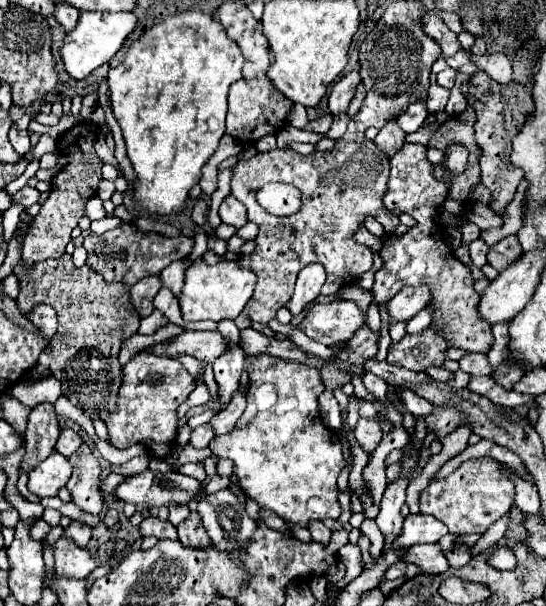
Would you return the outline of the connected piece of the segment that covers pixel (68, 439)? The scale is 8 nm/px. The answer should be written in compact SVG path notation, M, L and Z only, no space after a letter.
M63 429L61 435L59 435L59 441L55 445L55 451L69 457L81 447L81 443L83 443L83 439L73 429Z

